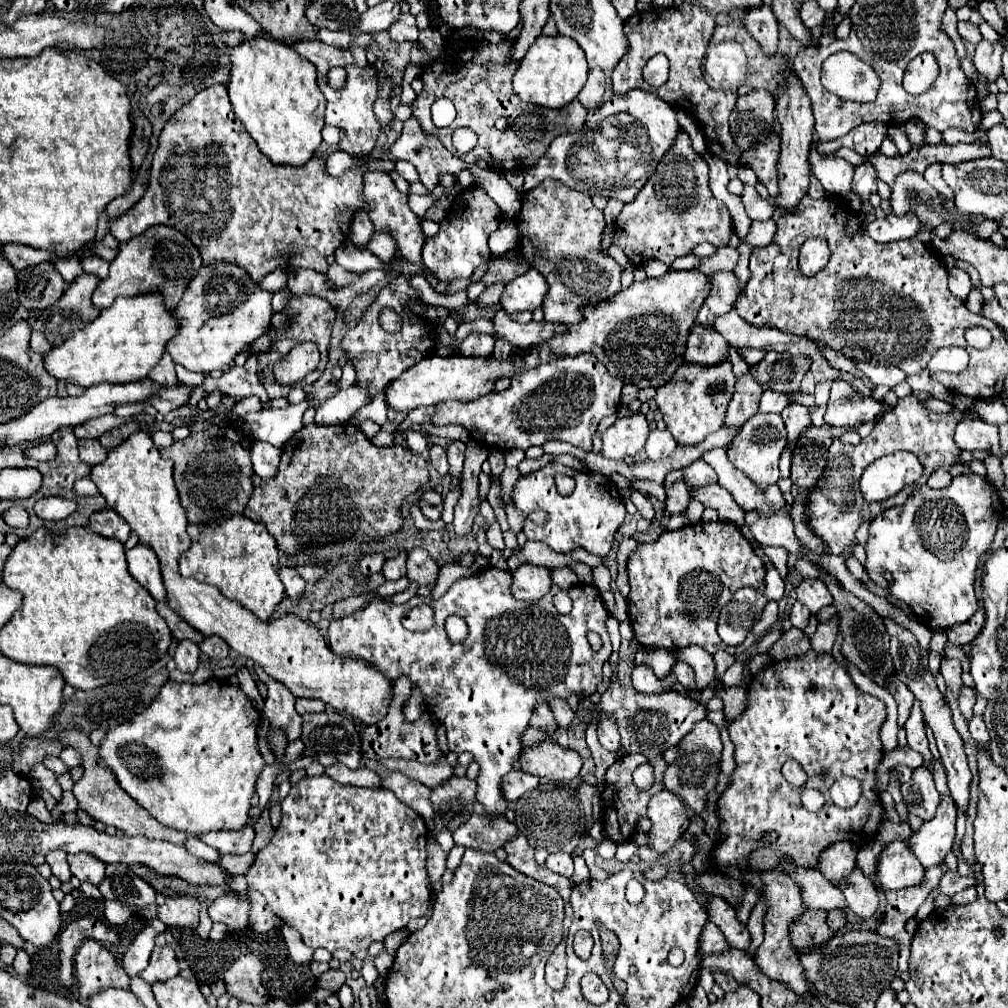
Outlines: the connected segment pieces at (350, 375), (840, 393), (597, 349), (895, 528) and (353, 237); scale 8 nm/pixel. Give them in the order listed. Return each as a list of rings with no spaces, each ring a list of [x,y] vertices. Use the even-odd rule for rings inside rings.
[[[347,361],[347,363],[343,365],[343,375],[341,375],[341,379],[339,379],[339,387],[341,387],[341,389],[347,389],[347,387],[351,387],[351,385],[355,385],[355,383],[357,383],[355,365],[353,365],[351,361]]]
[[[837,379],[831,385],[831,397],[825,413],[825,423],[829,427],[857,427],[865,421],[879,421],[883,413],[883,403],[855,393],[847,381]]]
[[[697,269],[667,271],[665,275],[645,281],[635,281],[631,287],[621,289],[619,295],[605,299],[597,305],[583,307],[583,321],[567,325],[565,333],[553,335],[547,343],[535,345],[523,353],[523,367],[533,369],[543,361],[563,355],[593,353],[611,375],[633,383],[637,387],[661,387],[667,383],[675,369],[683,363],[683,351],[695,315],[709,295],[709,279]]]
[[[975,473],[955,477],[949,487],[939,491],[923,485],[907,499],[903,507],[891,507],[871,521],[869,541],[865,545],[867,551],[865,569],[877,585],[889,587],[889,591],[897,599],[905,601],[927,627],[949,629],[953,625],[965,623],[977,611],[977,597],[973,591],[975,569],[979,557],[993,543],[1001,515],[1003,515],[1003,503],[995,487],[985,477],[979,477]],[[885,573],[893,577],[893,583],[885,579]]]
[[[365,211],[355,213],[355,219],[353,219],[353,223],[351,223],[349,241],[351,241],[353,245],[357,245],[357,247],[363,247],[363,245],[371,239],[373,233],[375,233],[375,231],[373,231],[373,223],[371,223],[369,215],[367,215]]]

